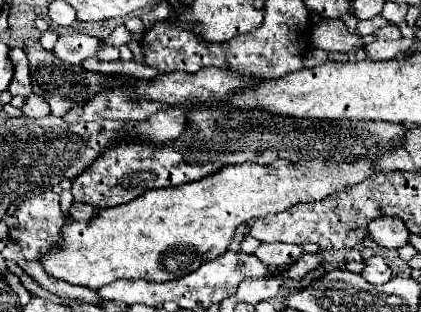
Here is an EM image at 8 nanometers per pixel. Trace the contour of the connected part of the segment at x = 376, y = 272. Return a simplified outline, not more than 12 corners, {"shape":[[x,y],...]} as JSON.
{"shape":[[379,255],[365,261],[365,281],[383,285],[393,277]]}

